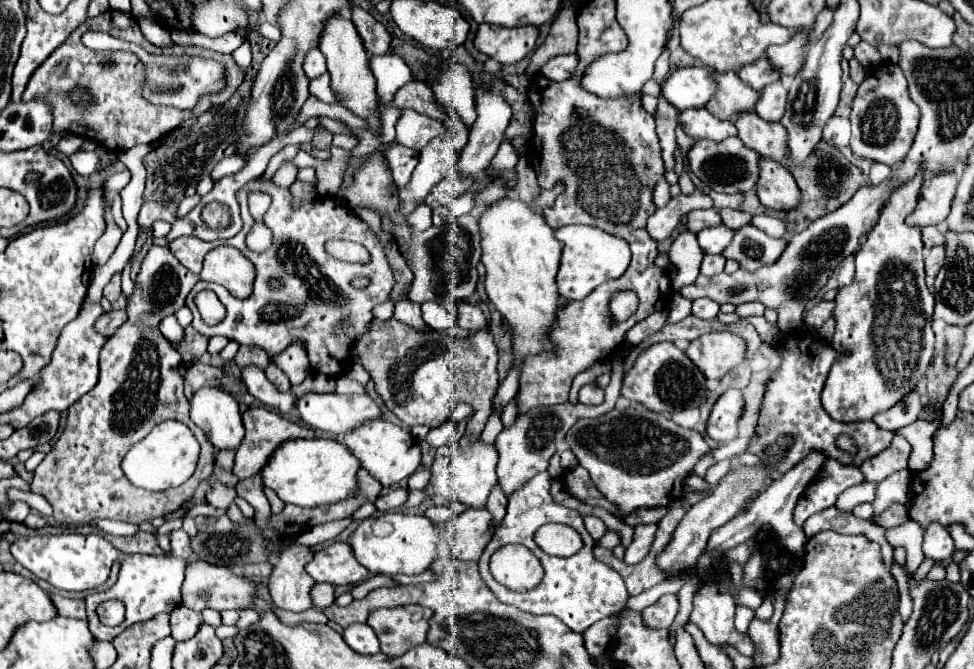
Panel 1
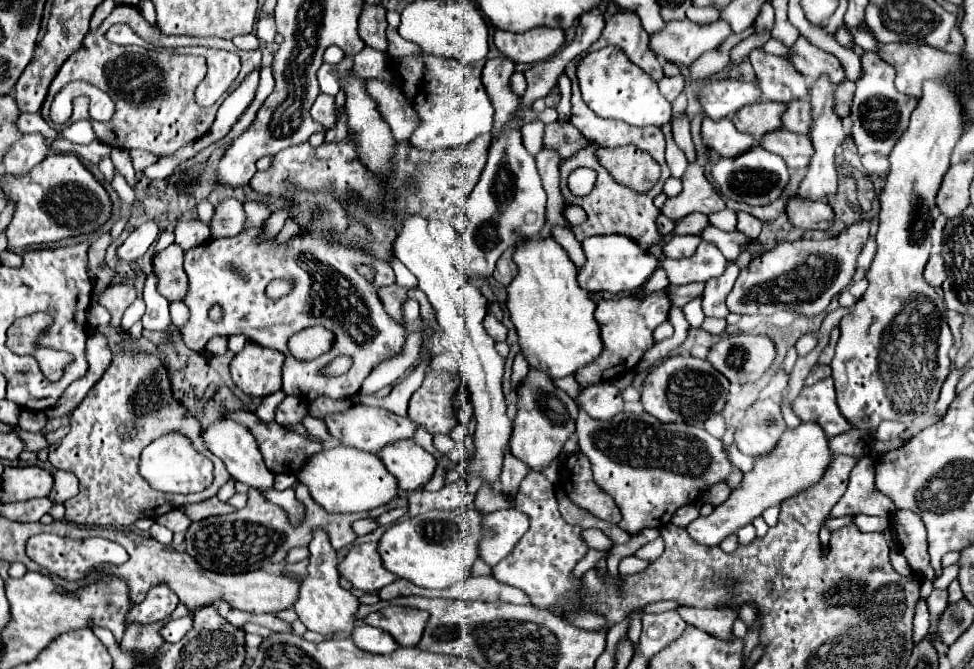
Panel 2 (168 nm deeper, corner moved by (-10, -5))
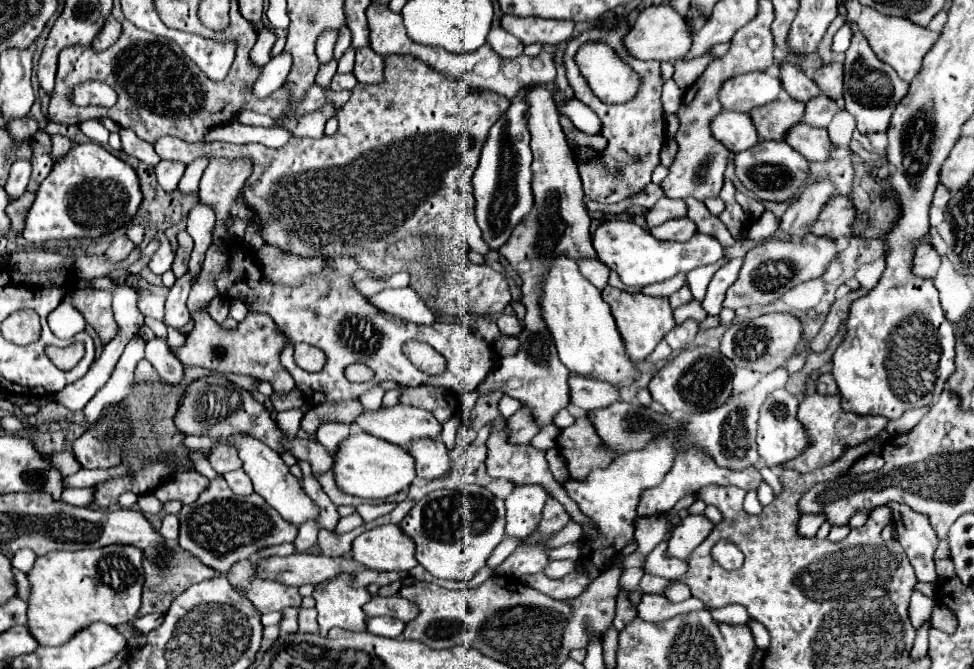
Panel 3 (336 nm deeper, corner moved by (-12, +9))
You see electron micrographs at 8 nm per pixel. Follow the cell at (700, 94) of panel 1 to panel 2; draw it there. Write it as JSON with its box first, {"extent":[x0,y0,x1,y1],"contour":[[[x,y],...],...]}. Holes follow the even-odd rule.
{"extent":[698,78,760,120],"contour":[[[720,78],[710,80],[700,88],[698,102],[702,106],[702,112],[712,120],[732,118],[732,114],[736,114],[742,106],[760,102],[760,90],[756,84]]]}

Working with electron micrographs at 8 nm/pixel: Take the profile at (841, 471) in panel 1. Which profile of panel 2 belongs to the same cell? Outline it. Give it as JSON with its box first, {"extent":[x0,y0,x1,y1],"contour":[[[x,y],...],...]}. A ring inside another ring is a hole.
{"extent":[828,456,898,518],"contour":[[[862,456],[850,474],[850,484],[846,494],[834,504],[828,518],[838,518],[846,514],[872,514],[882,518],[892,518],[898,512],[894,502],[886,494],[878,494],[874,486],[874,460]]]}

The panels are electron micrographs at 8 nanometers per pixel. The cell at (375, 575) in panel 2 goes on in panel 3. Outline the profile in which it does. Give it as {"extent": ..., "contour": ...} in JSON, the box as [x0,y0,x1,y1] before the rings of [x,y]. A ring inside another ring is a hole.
{"extent":[352,526,418,572],"contour":[[[378,526],[372,528],[364,534],[360,534],[354,544],[352,544],[352,558],[360,564],[364,564],[370,570],[378,570],[378,572],[400,572],[400,570],[412,570],[418,562],[414,558],[414,544],[412,538],[404,536],[404,532],[400,532],[400,526]]]}

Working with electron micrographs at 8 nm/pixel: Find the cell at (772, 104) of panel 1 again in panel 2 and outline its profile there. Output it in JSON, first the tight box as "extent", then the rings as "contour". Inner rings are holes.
{"extent":[782,100,810,134],"contour":[[[794,100],[786,106],[786,114],[782,114],[782,126],[796,134],[806,134],[810,128],[810,104],[804,100]]]}

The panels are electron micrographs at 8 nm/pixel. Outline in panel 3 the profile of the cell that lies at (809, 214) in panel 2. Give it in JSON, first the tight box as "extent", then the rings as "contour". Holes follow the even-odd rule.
{"extent":[812,196,856,240],"contour":[[[834,196],[822,208],[820,218],[812,226],[812,234],[824,236],[830,240],[838,240],[842,236],[852,234],[852,224],[856,220],[856,208],[846,196]]]}

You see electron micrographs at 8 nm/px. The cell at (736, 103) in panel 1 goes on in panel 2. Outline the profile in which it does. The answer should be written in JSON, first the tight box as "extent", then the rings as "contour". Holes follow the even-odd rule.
{"extent":[732,102,786,140],"contour":[[[758,102],[756,106],[746,106],[738,110],[732,122],[740,132],[746,132],[754,140],[760,140],[760,136],[764,136],[766,132],[782,128],[780,116],[784,114],[784,110],[786,104],[780,102]]]}

